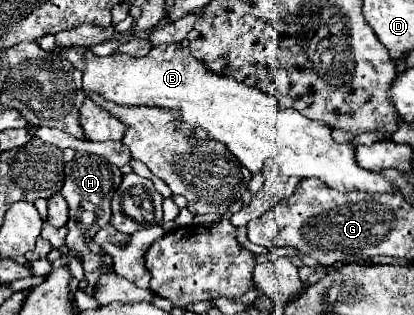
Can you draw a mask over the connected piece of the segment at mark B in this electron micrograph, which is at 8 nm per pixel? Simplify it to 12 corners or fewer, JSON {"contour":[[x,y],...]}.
{"contour":[[180,43],[60,57],[118,105],[182,111],[252,173],[394,191],[354,145]]}

